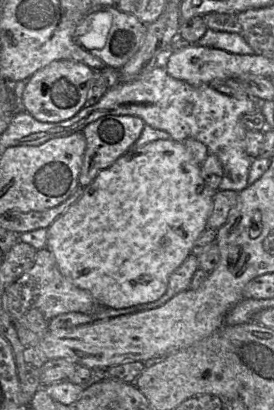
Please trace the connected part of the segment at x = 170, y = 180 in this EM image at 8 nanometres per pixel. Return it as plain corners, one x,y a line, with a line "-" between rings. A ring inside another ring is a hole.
172,139
156,140
141,147
132,147
109,168
101,170
92,183
84,187
82,196
47,228
46,247
53,253
60,272
71,283
89,292
100,305
107,308
120,309
158,300
166,292
172,272
191,254
194,242
207,228
207,220
213,209
213,196
216,191
205,184
200,169
201,166
195,162
183,142

